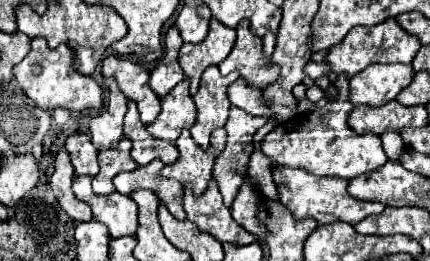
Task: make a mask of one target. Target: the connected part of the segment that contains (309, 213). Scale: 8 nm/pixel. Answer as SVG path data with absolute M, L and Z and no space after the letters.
M274 165L272 175L282 175L282 181L278 183L278 195L280 203L294 215L294 219L316 219L320 225L328 225L332 221L346 221L350 225L356 225L368 215L378 215L384 211L382 203L374 201L358 201L354 199L346 187L348 181L340 177L318 177L310 175L304 169L294 169L286 165Z

